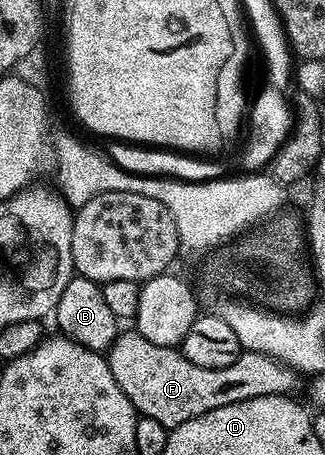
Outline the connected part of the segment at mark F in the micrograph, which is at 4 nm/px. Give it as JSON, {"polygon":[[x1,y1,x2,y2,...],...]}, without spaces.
{"polygon":[[123,330,108,352,112,377,124,389,124,397,132,401,141,417,152,417,168,429,179,427,192,417,200,417,220,405,248,401,252,397,290,395,296,372,293,367,259,351,243,350,232,365,224,369,200,369,182,356,181,350,152,345,138,330]]}

